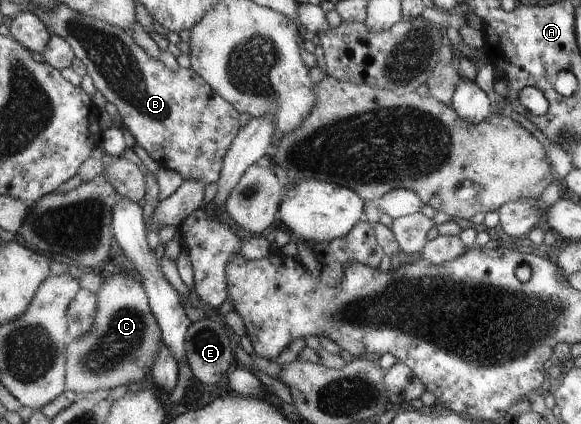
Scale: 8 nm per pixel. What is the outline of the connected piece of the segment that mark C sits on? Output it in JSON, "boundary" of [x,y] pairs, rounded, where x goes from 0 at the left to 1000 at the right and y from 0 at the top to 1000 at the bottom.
{"boundary":[[[208,639],[207,646],[186,649],[179,644],[182,665],[164,693],[169,698],[169,736],[165,764],[158,783],[146,795],[122,802],[114,837],[114,915],[139,929],[160,929],[165,922],[186,920],[198,932],[200,910],[217,908],[236,896],[248,906],[250,889],[256,896],[253,877],[269,844],[279,811],[281,785],[272,781],[269,750],[262,741],[260,717],[255,712],[253,689],[243,667],[234,663],[232,651]]]}

